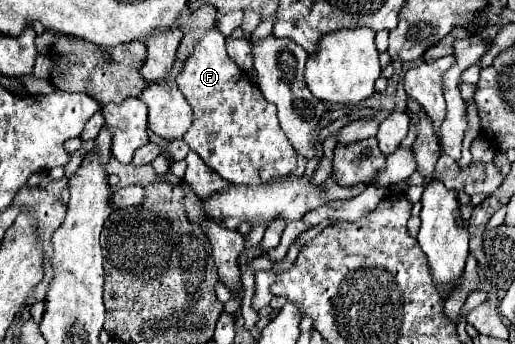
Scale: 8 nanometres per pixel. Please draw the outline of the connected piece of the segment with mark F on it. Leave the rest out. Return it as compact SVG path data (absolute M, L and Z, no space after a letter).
M218 28L208 30L176 78L180 92L194 110L194 122L182 140L230 184L284 180L296 172L296 152L280 130L276 106L272 106L250 76L232 62L226 54L224 40Z

